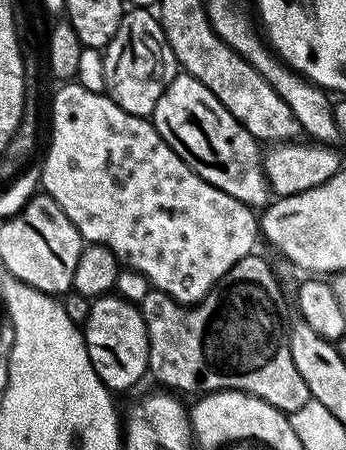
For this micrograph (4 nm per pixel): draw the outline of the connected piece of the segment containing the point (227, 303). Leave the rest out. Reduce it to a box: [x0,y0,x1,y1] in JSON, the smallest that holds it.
[140,254,311,414]

